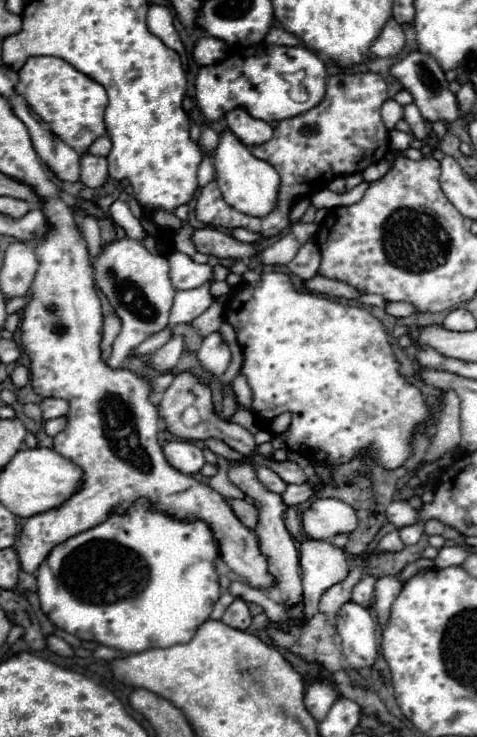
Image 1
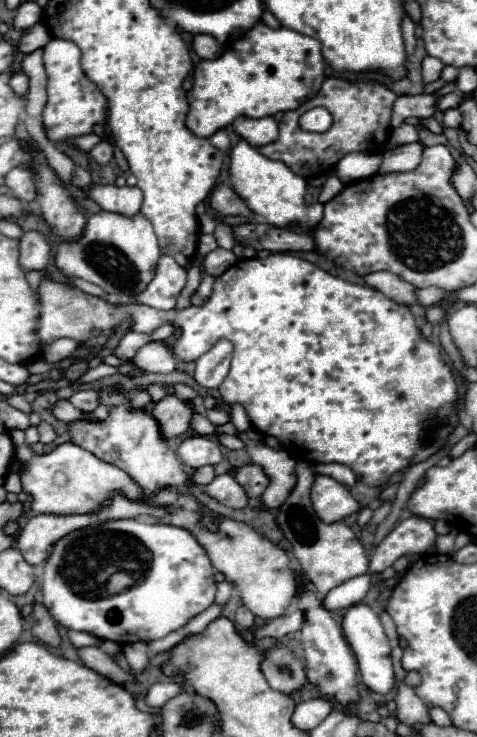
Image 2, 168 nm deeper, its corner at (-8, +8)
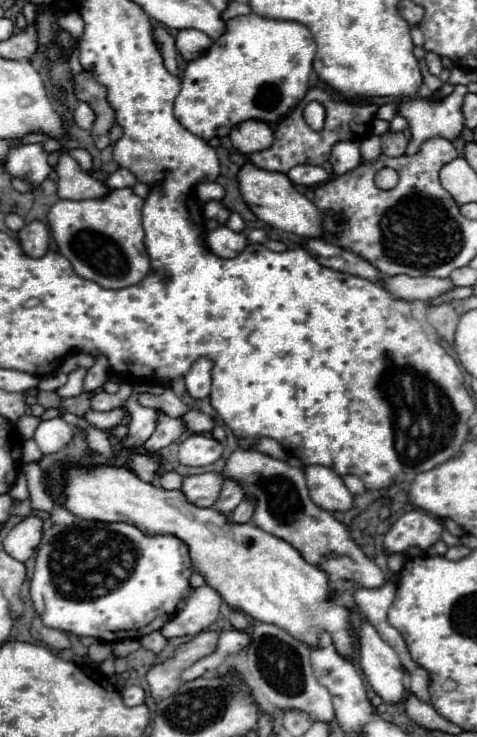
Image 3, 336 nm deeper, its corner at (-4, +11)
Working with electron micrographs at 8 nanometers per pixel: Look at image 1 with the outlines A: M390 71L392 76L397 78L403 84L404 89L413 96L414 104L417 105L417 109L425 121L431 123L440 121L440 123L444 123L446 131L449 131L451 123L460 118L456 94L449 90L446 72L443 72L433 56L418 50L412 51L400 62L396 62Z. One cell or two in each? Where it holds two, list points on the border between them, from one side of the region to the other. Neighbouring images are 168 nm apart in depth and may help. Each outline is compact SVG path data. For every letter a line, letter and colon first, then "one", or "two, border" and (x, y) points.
A: one

